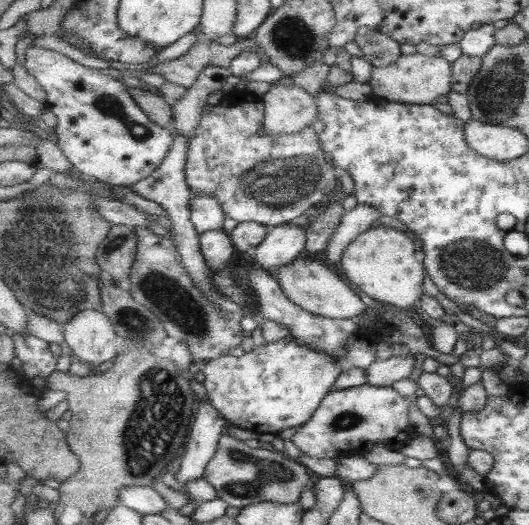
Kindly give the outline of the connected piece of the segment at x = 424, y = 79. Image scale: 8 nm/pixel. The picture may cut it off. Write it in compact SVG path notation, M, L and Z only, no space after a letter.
M416 51L414 54L401 55L397 61L385 67L373 67L367 83L373 88L375 98L412 105L430 105L435 103L439 96L453 91L452 70L452 62L449 60Z

